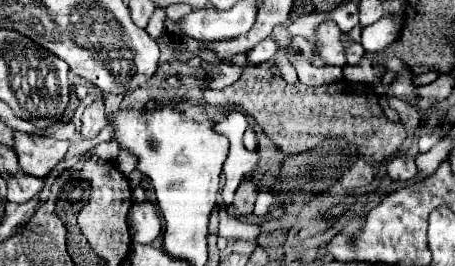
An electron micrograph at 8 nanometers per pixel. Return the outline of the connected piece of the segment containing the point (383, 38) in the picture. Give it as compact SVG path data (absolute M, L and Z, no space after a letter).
M391 18L361 28L361 40L365 40L367 50L385 50L393 40L397 40L397 34L399 26Z

